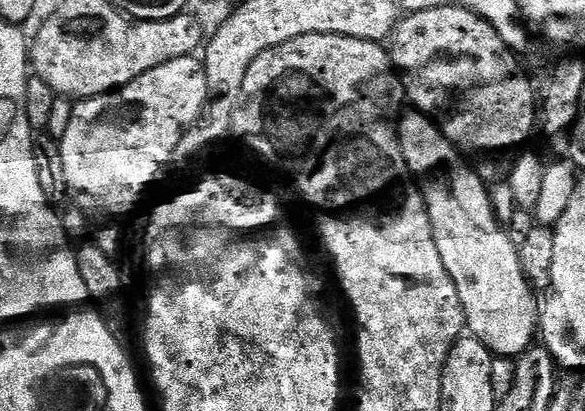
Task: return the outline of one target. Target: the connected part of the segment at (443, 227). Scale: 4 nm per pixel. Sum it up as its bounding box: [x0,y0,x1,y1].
[397,109,540,357]

